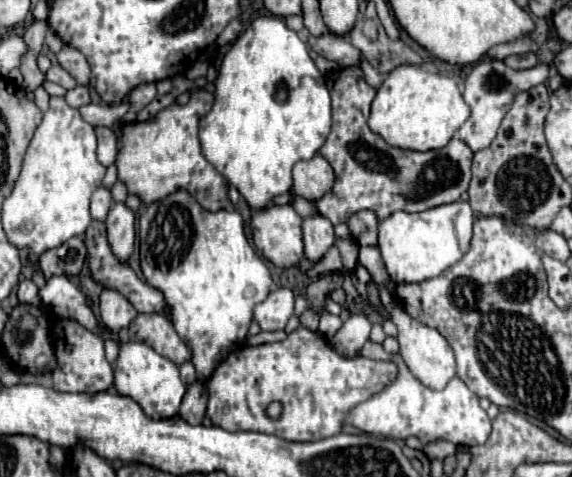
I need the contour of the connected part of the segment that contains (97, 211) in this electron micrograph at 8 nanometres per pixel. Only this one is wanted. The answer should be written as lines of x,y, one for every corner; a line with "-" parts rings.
98,187
92,195
92,203
90,203
90,215
92,219
98,219
98,221
104,221
106,215
108,215
108,209
112,205
112,195
110,195
110,189
106,187

